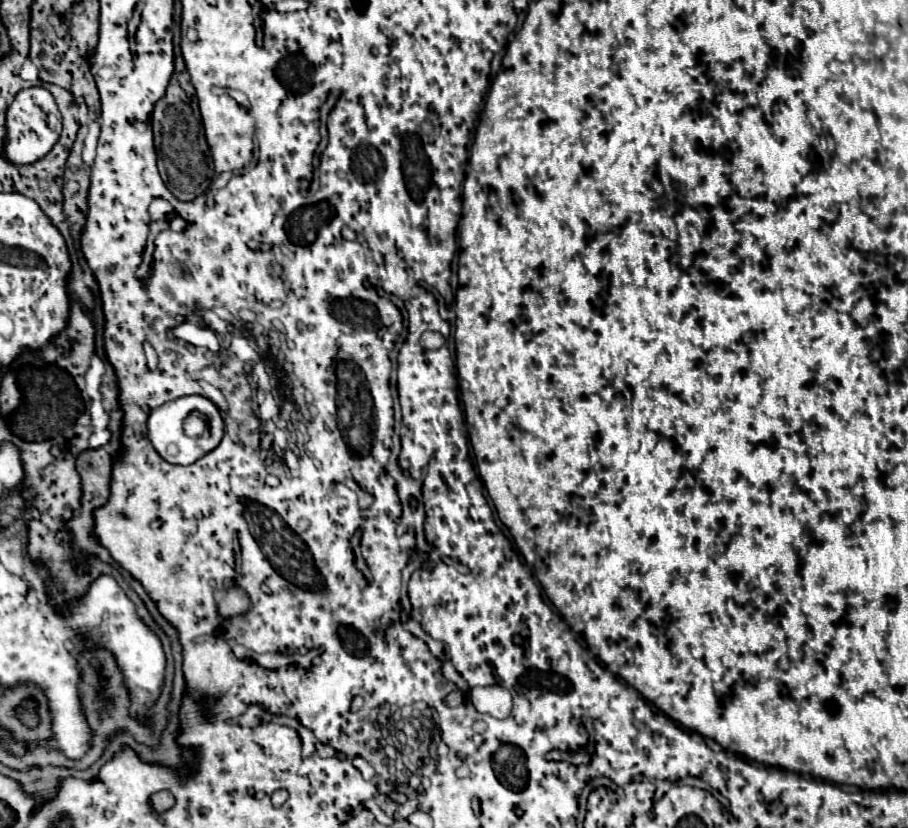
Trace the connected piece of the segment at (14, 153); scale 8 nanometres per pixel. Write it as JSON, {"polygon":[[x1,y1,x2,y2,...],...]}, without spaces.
{"polygon":[[35,86,21,90,7,110,7,148,5,154,13,164,33,164,45,158,61,136,61,112,49,90]]}

